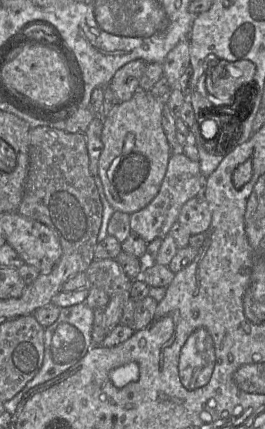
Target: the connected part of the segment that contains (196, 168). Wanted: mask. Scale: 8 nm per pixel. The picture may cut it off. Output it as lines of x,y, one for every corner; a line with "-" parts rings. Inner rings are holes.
172,153
158,194
145,208
130,215
131,232
147,243
156,238
163,239
169,234
172,226
178,222
182,206
195,196
204,194
206,180
207,177
200,170
199,161
193,161
184,154

